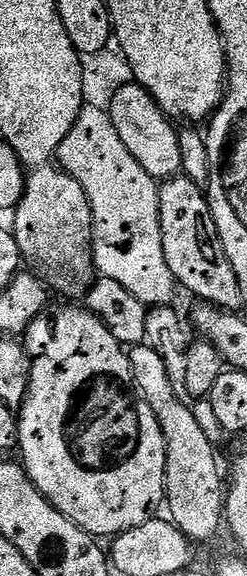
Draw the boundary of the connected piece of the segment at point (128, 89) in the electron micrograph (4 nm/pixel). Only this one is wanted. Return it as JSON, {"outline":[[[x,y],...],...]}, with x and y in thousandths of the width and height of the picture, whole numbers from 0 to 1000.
{"outline":[[[543,142],[490,149],[457,168],[441,193],[490,247],[506,247],[522,267],[571,281],[571,295],[587,295],[587,302],[615,306],[632,316],[656,316],[737,300],[733,247],[713,217],[575,149]]]}

